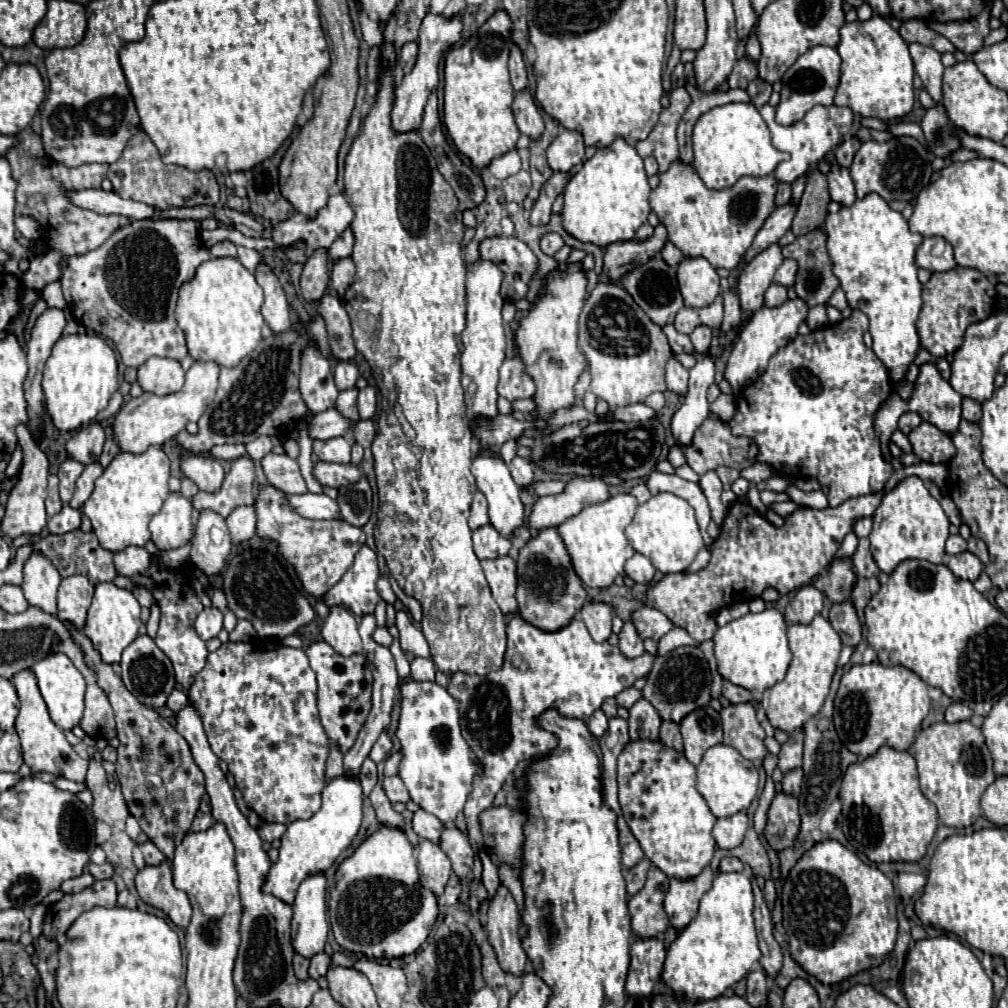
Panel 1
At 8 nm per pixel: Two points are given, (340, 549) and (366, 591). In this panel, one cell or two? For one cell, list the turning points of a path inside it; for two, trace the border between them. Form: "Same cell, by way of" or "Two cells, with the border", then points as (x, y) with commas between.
Two cells, with the border (322, 598), (342, 579), (348, 567), (354, 562), (356, 553), (365, 544)

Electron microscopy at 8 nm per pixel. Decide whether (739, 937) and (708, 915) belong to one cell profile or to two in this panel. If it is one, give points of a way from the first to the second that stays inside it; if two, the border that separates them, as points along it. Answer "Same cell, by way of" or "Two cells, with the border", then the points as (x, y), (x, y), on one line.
Same cell, by way of (733, 916)

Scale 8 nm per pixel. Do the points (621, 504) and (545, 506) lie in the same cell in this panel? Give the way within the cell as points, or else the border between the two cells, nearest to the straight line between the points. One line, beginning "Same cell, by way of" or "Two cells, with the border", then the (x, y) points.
Two cells, with the border (557, 528), (564, 521), (570, 519), (570, 517), (578, 515), (584, 507), (603, 503), (611, 497)

